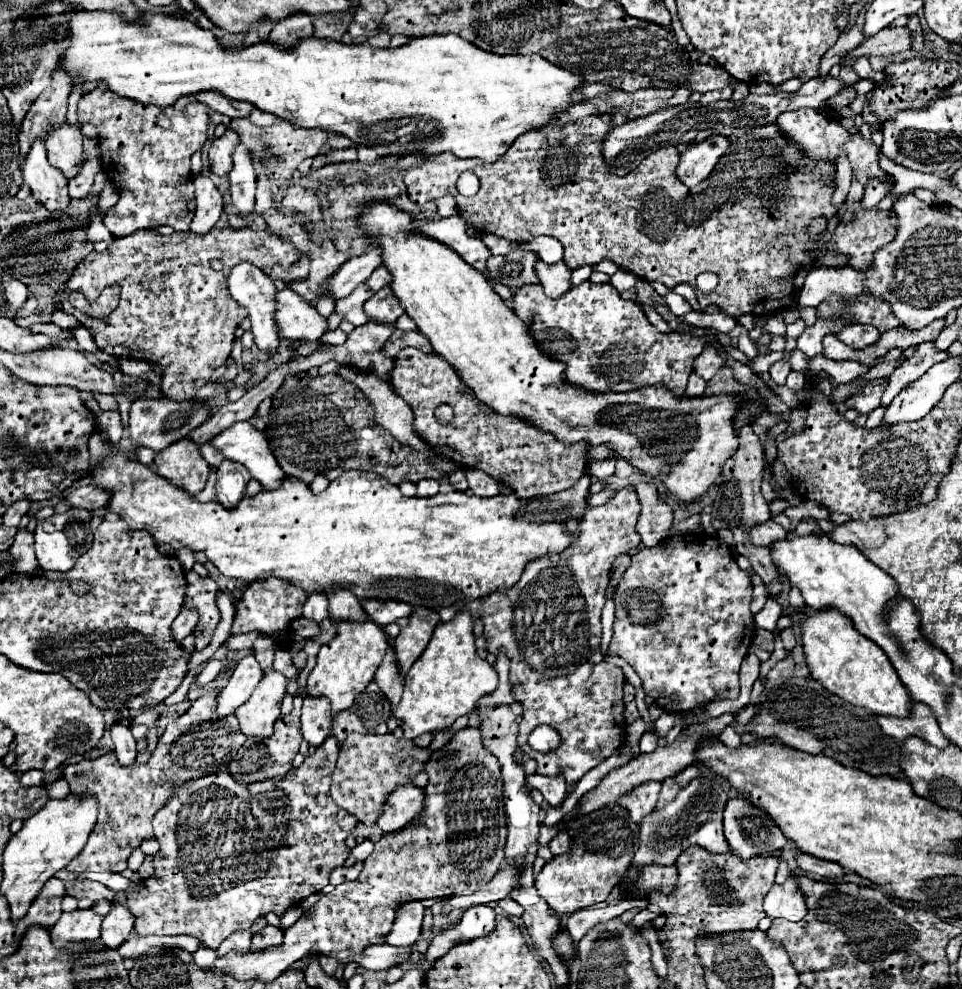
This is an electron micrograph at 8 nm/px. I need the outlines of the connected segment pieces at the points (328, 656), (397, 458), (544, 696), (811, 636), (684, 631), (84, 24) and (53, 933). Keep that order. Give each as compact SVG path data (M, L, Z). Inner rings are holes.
M344 619L336 623L336 629L338 633L332 637L332 641L320 647L316 667L308 675L308 693L326 695L334 713L348 709L354 703L354 697L366 689L390 647L390 637L386 635L384 627L374 621Z
M302 373L284 381L284 385L274 395L264 431L268 439L274 439L270 441L270 449L286 475L298 477L304 483L312 483L316 473L322 473L334 481L344 471L365 469L376 471L390 483L398 485L404 479L414 483L424 477L438 479L442 471L450 473L458 469L458 465L450 465L450 461L444 457L416 453L414 449L394 439L386 429L376 425L372 407L368 405L362 391L352 383L344 379L340 381L338 375L324 375L316 377L314 385L304 385L308 379L310 377ZM364 429L366 439L362 433ZM282 437L290 437L290 441L280 441Z
M626 485L622 489L618 489L608 503L600 505L600 507L588 507L586 513L582 515L582 519L578 519L578 531L576 531L576 539L570 543L570 547L566 547L562 553L558 555L544 555L544 557L538 557L538 559L532 559L526 563L524 567L524 573L520 577L520 581L508 589L498 589L496 593L492 593L490 597L486 597L486 601L482 603L480 607L480 615L484 617L484 635L486 635L486 645L488 649L494 653L494 651L504 651L508 657L510 657L510 683L512 683L512 689L514 689L514 697L518 697L518 701L522 701L522 707L524 707L524 715L522 715L522 723L520 723L520 731L518 731L518 747L530 755L532 759L536 759L538 763L538 769L536 773L540 775L556 775L556 773L564 773L566 777L566 783L568 785L574 785L586 771L590 771L592 767L596 767L600 761L604 761L606 757L610 757L622 743L624 743L624 737L626 737L626 725L624 725L624 701L622 701L622 687L626 683L624 679L624 673L620 667L612 667L604 661L602 657L602 651L600 651L600 635L602 635L602 625L600 625L600 611L604 607L604 595L606 595L606 587L608 587L608 581L610 581L610 569L612 569L612 563L614 559L620 555L620 553L628 553L630 549L638 547L640 545L640 537L638 537L638 531L636 531L636 521L640 517L640 501L638 501L638 495L636 495L636 489L632 485ZM538 725L550 725L554 727L560 737L562 737L562 743L558 745L556 751L552 753L538 753L534 749L530 749L528 745L528 735L534 727Z
M834 607L820 611L806 609L800 615L804 657L812 679L844 701L866 707L876 715L908 715L912 699L898 679L888 655L874 641L858 633L850 617Z
M706 533L674 535L672 543L644 547L632 555L632 563L614 593L616 621L608 655L626 659L640 675L646 695L650 695L666 713L688 711L714 699L734 699L740 693L738 671L754 637L750 599L750 575L736 565L728 545Z
M70 9L68 13L60 13L58 15L56 27L54 27L54 35L56 41L66 41L68 49L66 55L60 59L60 67L64 67L64 71L74 77L80 79L82 83L102 83L106 85L112 93L120 95L120 97L128 97L140 103L152 103L158 107L168 107L172 105L176 99L186 97L186 95L196 95L202 91L216 91L228 99L238 99L238 101L248 101L254 107L258 107L260 111L272 113L280 119L286 119L298 127L306 127L306 129L324 129L324 131L332 131L338 135L346 135L354 141L354 145L370 145L376 147L378 153L382 157L386 155L408 155L408 153L422 153L422 155L438 155L444 151L454 153L456 157L478 157L486 163L496 161L498 155L506 153L506 149L514 143L514 139L530 129L540 129L542 125L546 125L550 119L554 119L554 115L558 111L562 111L564 107L572 105L570 99L570 91L582 85L582 77L576 77L574 73L560 69L558 65L552 65L550 61L546 61L540 55L496 55L496 53L486 53L478 47L474 47L470 41L466 41L464 37L456 35L456 33L444 33L444 35L424 35L424 37L414 37L410 39L406 45L402 47L386 47L386 49L376 49L368 43L362 45L346 45L342 41L332 41L332 39L318 39L318 37L306 37L300 39L296 45L292 47L280 47L272 41L262 41L262 43L254 43L242 49L224 49L220 45L220 41L214 37L214 33L210 29L202 29L196 21L182 17L182 15L162 15L162 13L148 13L144 11L140 17L136 17L134 21L126 21L126 17L122 17L122 13L118 11L86 11L86 9Z
M76 909L70 913L62 913L58 923L50 929L50 937L54 947L66 947L70 941L92 941L100 937L102 915L94 909Z

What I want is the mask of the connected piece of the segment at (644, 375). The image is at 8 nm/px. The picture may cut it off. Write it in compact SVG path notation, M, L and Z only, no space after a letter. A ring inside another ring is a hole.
M584 281L572 287L560 299L546 297L540 283L524 285L514 291L510 307L528 325L538 349L546 357L566 365L564 381L574 387L582 387L590 393L624 393L624 391L634 391L634 389L660 383L660 385L666 385L674 393L674 397L682 397L688 383L688 375L692 373L692 363L706 345L702 339L692 335L660 333L646 319L642 307L636 301L622 299L620 293L610 283L598 285L592 281Z

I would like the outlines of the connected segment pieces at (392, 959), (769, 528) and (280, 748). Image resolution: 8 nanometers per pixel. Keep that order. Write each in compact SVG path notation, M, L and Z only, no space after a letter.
M388 943L382 945L370 945L362 957L350 957L350 961L356 961L364 969L388 969L392 965L402 965L410 959L408 947L394 947Z
M768 519L766 523L760 523L760 525L750 527L748 535L750 535L752 545L766 545L768 547L776 539L782 539L786 533L784 533L784 529L778 523L774 523L772 519Z
M300 695L293 697L294 709L290 715L282 715L276 723L274 723L274 733L272 737L262 737L262 739L254 739L248 737L246 743L234 753L228 771L240 781L240 783L254 783L254 781L264 781L264 779L272 779L272 777L282 777L292 769L292 759L300 749L302 743L302 733L300 728L300 714L303 698Z

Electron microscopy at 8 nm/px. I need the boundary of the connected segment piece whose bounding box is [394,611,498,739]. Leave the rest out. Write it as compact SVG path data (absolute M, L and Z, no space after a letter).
M468 611L458 613L448 623L438 623L428 647L414 661L404 677L402 701L394 709L394 717L402 719L406 739L422 733L436 733L448 729L460 715L468 715L478 699L498 687L496 669L476 653L472 617Z

